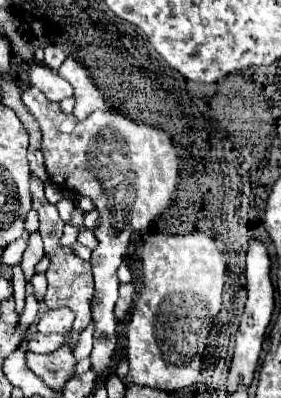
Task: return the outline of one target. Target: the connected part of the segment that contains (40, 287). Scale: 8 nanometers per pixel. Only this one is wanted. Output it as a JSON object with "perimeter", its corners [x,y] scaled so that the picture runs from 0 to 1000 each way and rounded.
{"perimeter":[[[121,688],[114,704],[107,704],[107,714],[121,724],[128,754],[149,764],[157,759],[157,739],[164,739],[164,698],[157,698],[157,688]]]}

